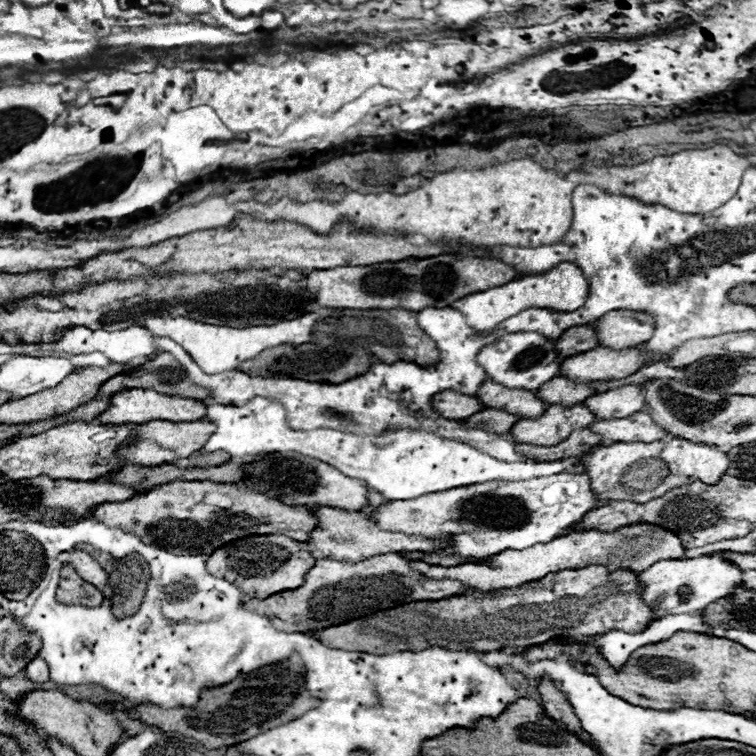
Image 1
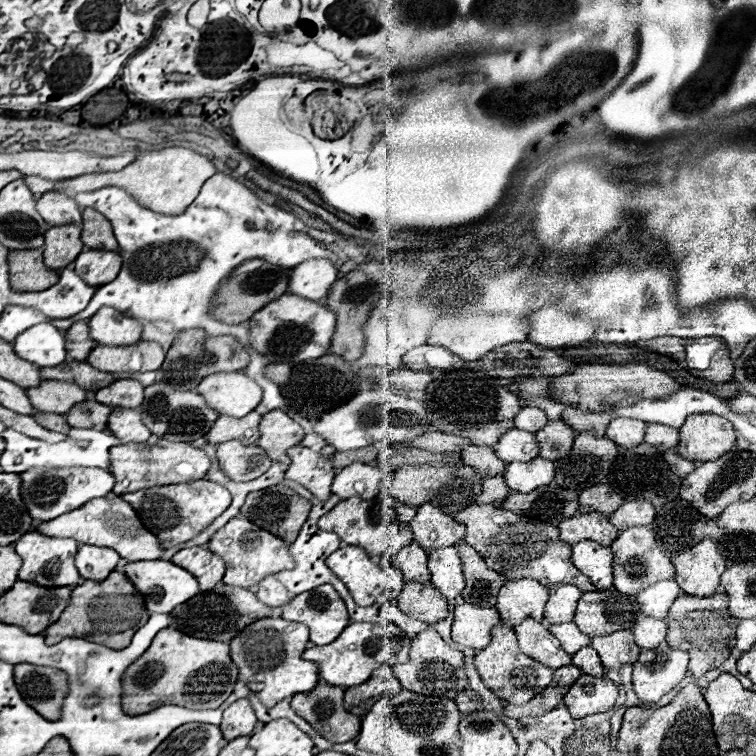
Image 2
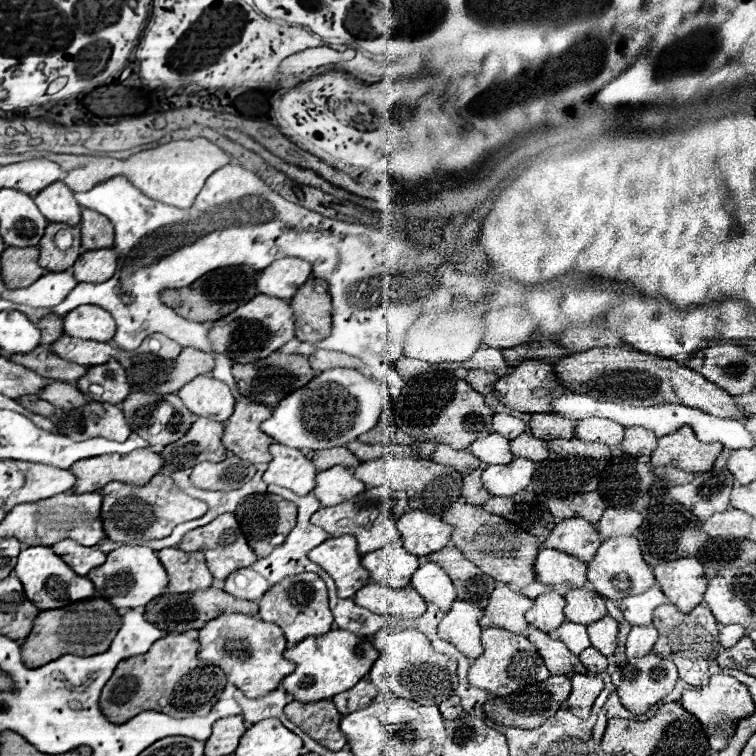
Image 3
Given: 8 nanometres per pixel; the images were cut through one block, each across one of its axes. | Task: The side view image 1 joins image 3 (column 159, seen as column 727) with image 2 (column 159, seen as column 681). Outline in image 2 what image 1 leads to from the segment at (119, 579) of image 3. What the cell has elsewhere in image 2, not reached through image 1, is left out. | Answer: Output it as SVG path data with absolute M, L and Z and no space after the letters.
M140 560L140 562L130 562L124 566L124 574L132 580L132 584L146 596L146 606L148 612L156 614L170 614L176 606L184 604L188 598L196 596L200 592L198 580L186 572L184 568L168 562L168 560Z

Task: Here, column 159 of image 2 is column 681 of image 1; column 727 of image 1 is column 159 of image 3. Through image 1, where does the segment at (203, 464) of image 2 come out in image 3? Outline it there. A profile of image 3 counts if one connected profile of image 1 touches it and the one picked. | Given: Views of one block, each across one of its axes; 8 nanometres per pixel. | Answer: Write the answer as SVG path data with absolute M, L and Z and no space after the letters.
M140 448L128 454L106 454L100 458L86 458L76 462L70 472L76 476L76 486L72 488L74 494L84 494L84 492L96 492L102 486L106 486L108 482L126 482L126 484L144 484L150 482L158 470L162 468L162 458L160 454L148 450L148 448Z

